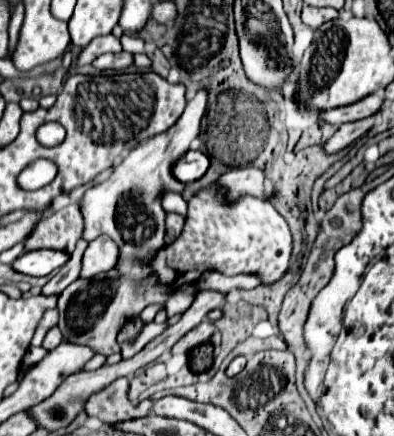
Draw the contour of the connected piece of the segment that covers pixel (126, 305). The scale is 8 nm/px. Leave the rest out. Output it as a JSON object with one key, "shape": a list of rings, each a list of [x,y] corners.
{"shape":[[[207,89],[197,91],[197,95],[187,103],[181,119],[171,129],[157,137],[151,137],[145,145],[131,149],[129,155],[115,167],[109,179],[85,191],[81,199],[81,211],[85,217],[83,239],[91,241],[105,233],[119,245],[121,253],[117,265],[107,271],[101,281],[85,281],[85,289],[81,289],[79,295],[73,295],[71,301],[65,301],[67,305],[57,305],[57,325],[63,333],[63,341],[87,345],[93,349],[93,353],[105,357],[121,353],[121,347],[115,341],[117,321],[121,321],[121,317],[133,317],[141,313],[151,303],[165,305],[171,297],[173,289],[169,285],[163,285],[151,267],[155,253],[163,247],[165,235],[167,213],[161,207],[161,197],[165,191],[185,189],[185,185],[173,177],[173,165],[189,151],[191,141],[199,137],[201,121],[207,109],[207,97]]]}

